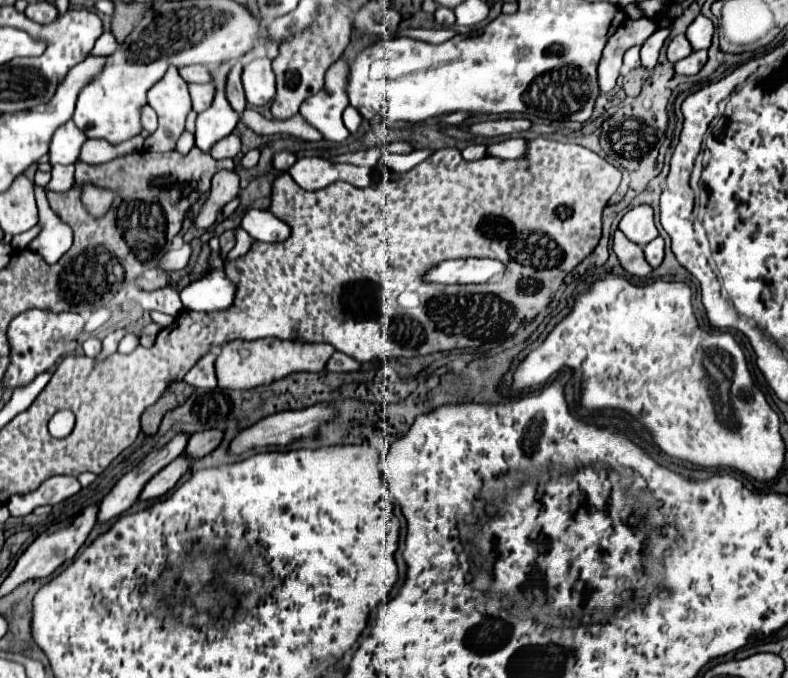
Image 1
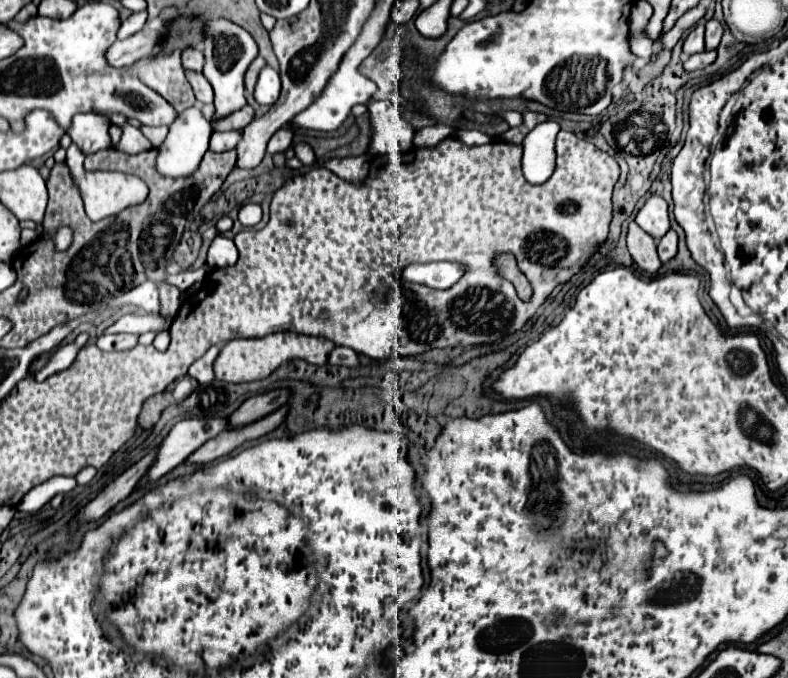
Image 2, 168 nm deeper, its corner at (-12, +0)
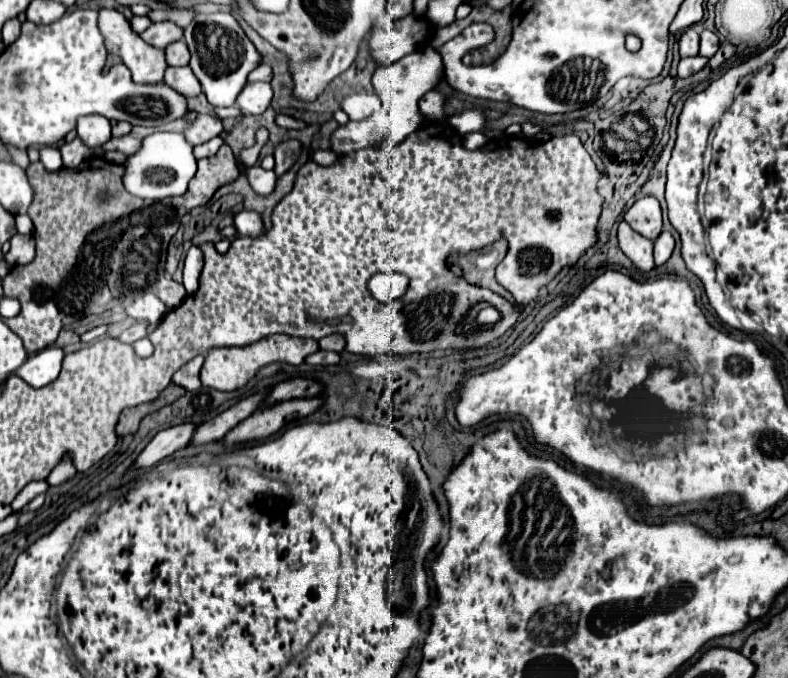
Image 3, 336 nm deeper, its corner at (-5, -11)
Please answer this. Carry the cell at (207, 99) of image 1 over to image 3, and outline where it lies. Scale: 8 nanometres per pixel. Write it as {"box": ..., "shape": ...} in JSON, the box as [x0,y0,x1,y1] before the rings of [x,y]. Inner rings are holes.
{"box":[164,66,202,98],"shape":[[[168,66],[164,80],[170,88],[174,88],[178,94],[182,94],[186,98],[196,98],[202,94],[200,82],[196,80],[196,76],[192,74],[192,70],[188,66],[182,66],[182,68],[170,68]]]}

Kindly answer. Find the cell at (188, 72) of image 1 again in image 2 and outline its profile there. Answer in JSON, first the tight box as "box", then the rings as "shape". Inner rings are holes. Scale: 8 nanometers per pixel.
{"box":[181,47,203,71],"shape":[[[185,47],[181,51],[181,63],[185,69],[201,71],[203,69],[203,51],[199,47]]]}

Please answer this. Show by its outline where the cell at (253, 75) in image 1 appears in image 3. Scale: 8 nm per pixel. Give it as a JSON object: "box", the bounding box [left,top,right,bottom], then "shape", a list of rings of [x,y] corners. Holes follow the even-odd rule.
{"box":[236,82,272,114],"shape":[[[250,82],[240,92],[236,106],[244,114],[262,114],[272,100],[272,88],[268,82]]]}

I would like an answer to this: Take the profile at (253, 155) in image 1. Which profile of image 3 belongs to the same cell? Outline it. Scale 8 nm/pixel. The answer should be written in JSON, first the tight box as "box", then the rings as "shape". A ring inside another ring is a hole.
{"box":[340,94,378,120],"shape":[[[350,94],[340,102],[340,110],[344,110],[350,120],[364,120],[374,112],[378,98],[372,94]]]}

